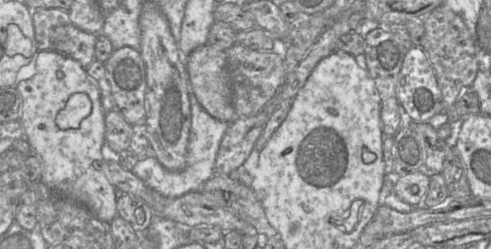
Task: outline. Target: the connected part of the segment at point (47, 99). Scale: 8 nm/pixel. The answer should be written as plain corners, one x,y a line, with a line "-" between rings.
39,51
32,78
16,84
21,96
19,121
24,138
40,158
41,181
110,223
118,214
114,186
102,170
105,118
100,91
76,60
54,51

